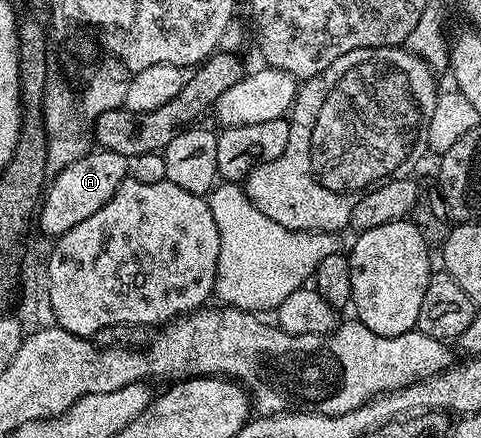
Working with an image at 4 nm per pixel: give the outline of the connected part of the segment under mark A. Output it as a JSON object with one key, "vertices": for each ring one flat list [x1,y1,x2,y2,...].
{"vertices":[[101,147,95,150,95,153,94,150,87,151,80,159,68,163,53,174,52,180,45,186,44,196,36,213,36,225,38,223,44,232,61,235,76,227,76,223,84,223,88,215,96,215,96,211,100,211,100,207,104,207,104,203,108,203,112,195,116,195,118,188,128,180,130,158]]}

